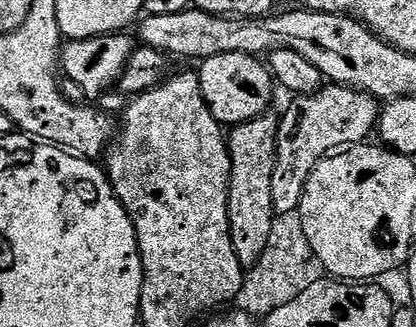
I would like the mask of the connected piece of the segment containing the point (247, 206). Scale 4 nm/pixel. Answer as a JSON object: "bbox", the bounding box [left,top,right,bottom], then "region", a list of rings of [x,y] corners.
{"bbox":[227,111,278,267],"region":[[[266,111],[261,116],[228,130],[227,144],[231,171],[229,172],[229,230],[235,255],[239,255],[242,266],[250,267],[260,259],[267,248],[273,218],[271,179],[277,158],[278,114]]]}

